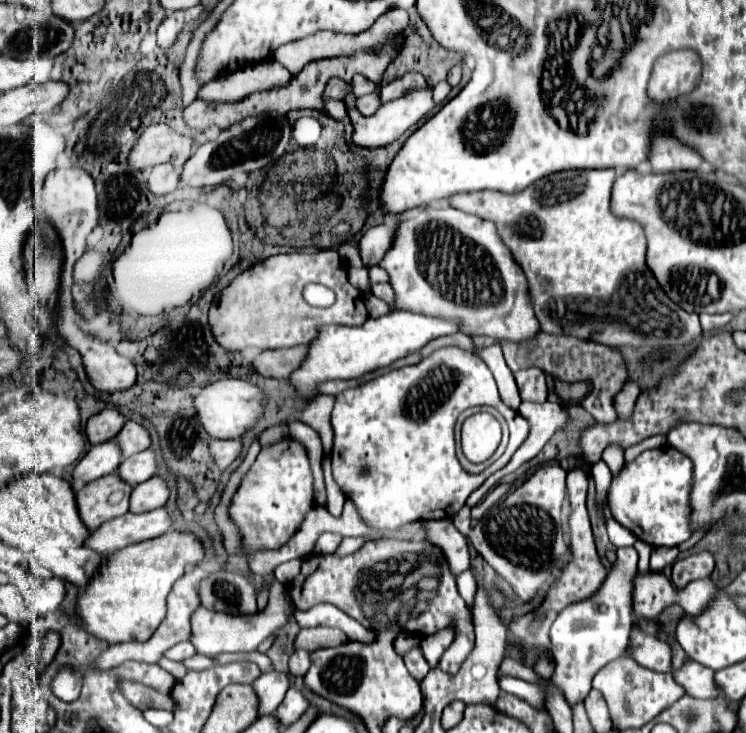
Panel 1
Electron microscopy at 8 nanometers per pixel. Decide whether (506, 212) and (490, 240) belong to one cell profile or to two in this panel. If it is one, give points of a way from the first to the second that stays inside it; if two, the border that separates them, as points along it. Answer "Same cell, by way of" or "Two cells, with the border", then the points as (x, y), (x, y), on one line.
Two cells, with the border (462, 211), (495, 222), (501, 240), (504, 240), (504, 243), (510, 248), (513, 258), (520, 267)

